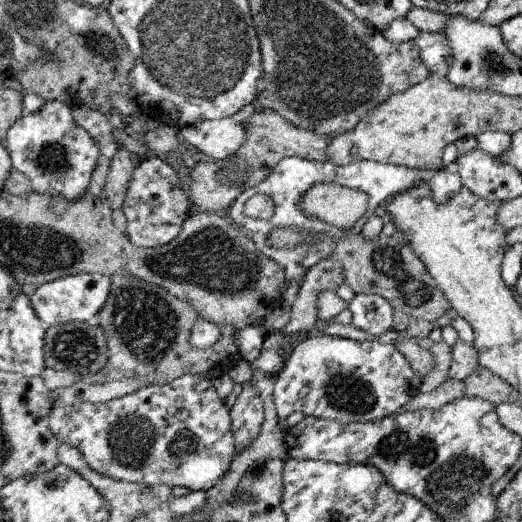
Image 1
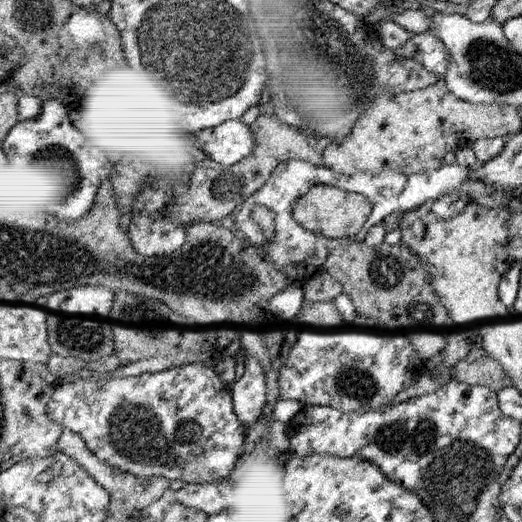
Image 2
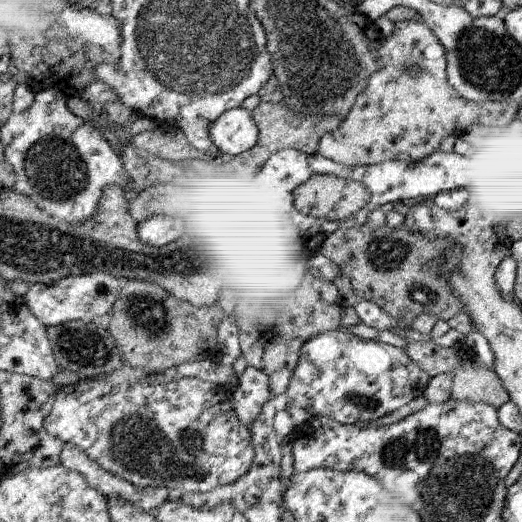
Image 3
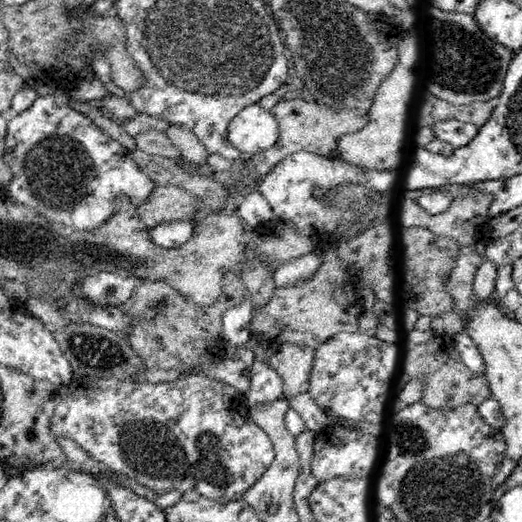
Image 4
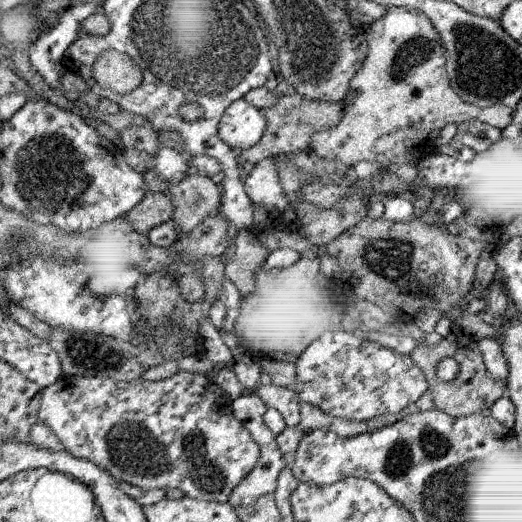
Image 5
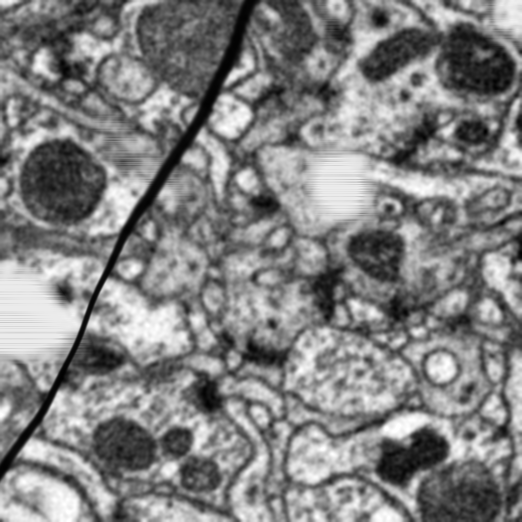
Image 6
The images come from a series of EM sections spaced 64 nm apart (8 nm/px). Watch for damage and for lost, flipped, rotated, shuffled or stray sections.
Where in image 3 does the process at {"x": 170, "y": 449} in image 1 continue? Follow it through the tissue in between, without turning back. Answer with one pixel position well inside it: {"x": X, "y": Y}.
{"x": 184, "y": 435}

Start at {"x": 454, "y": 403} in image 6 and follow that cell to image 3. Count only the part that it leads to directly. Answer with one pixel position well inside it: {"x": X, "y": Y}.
{"x": 472, "y": 381}

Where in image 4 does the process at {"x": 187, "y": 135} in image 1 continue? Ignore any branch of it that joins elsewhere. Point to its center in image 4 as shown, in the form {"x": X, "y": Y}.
{"x": 255, "y": 131}

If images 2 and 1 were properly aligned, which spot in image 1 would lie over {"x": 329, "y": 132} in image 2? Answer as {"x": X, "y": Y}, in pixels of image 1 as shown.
{"x": 329, "y": 124}

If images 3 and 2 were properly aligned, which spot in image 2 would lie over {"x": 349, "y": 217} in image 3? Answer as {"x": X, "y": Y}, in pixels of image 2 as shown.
{"x": 349, "y": 229}

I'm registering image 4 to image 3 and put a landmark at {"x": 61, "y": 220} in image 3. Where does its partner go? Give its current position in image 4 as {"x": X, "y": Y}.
{"x": 68, "y": 221}

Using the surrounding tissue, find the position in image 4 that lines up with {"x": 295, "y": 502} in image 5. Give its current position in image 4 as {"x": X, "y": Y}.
{"x": 314, "y": 504}

